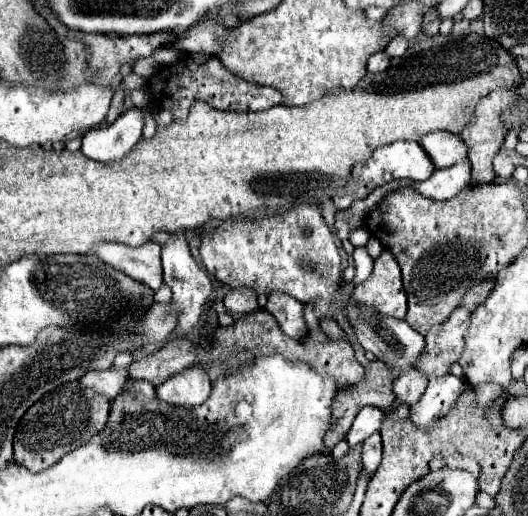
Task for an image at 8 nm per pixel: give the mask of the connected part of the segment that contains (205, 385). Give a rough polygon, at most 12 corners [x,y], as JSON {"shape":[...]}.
{"shape":[[192,366],[156,388],[158,400],[196,406],[212,384]]}

